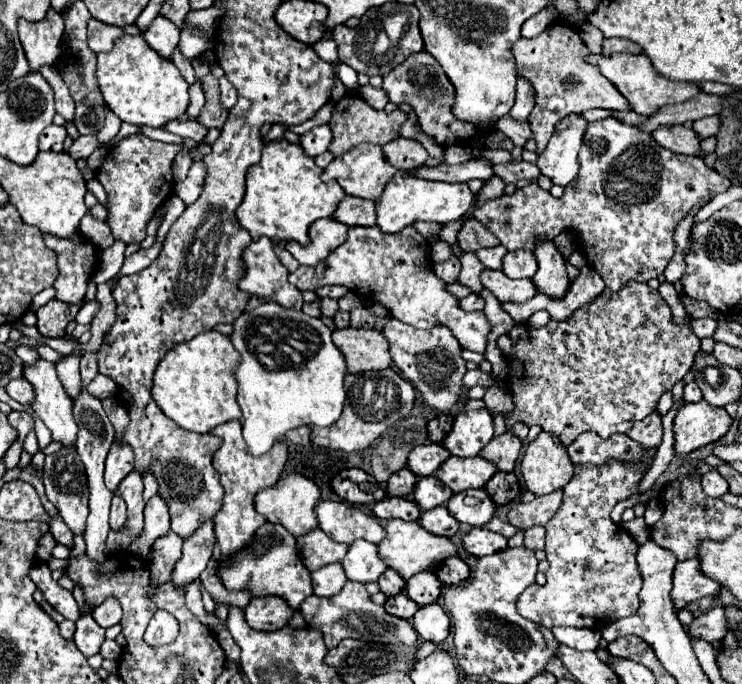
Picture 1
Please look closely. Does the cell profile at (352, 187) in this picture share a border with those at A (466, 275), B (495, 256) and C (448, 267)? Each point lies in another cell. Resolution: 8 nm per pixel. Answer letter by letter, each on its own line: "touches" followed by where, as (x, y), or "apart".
A: apart
B: apart
C: apart

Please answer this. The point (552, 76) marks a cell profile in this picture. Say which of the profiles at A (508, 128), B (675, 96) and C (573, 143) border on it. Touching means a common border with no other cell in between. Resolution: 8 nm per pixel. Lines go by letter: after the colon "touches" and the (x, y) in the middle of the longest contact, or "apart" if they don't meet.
A: touches (530, 128)
B: touches (610, 81)
C: touches (555, 128)

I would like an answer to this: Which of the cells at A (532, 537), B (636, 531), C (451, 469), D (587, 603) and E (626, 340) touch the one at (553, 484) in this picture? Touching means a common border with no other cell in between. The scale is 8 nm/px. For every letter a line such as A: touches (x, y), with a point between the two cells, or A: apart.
A: apart
B: apart
C: apart
D: touches (570, 479)
E: touches (555, 437)

